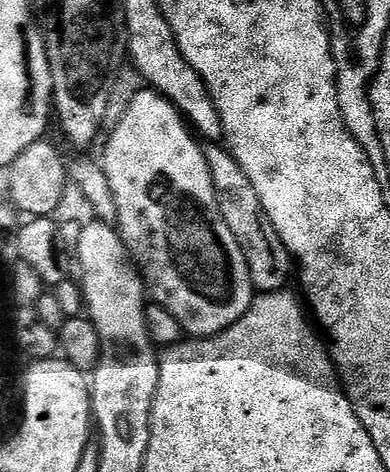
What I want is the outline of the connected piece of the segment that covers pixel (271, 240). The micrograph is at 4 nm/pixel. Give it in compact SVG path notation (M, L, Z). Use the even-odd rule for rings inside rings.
M216 142L203 145L206 166L210 166L210 178L216 191L216 201L220 207L226 226L230 226L230 234L238 242L242 254L248 263L253 289L257 293L278 292L289 287L288 279L294 276L294 261L288 247L278 238L278 230L270 222L266 210L262 210L262 202L258 198L258 190L254 190L254 182L246 178L242 166L232 157L227 147Z

